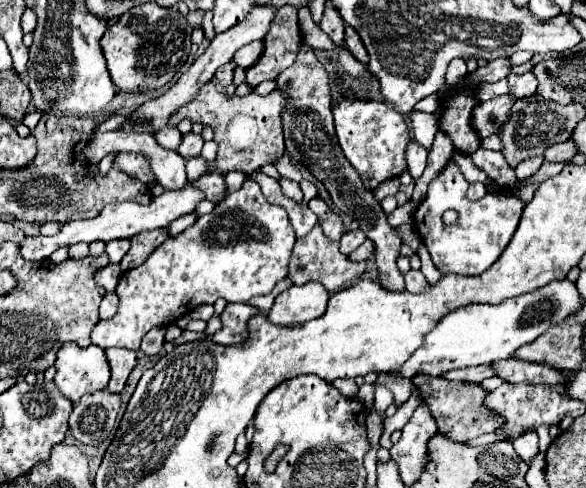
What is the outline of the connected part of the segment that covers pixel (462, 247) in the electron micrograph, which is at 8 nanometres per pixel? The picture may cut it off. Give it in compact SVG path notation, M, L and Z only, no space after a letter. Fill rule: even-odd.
M450 160L444 170L428 184L428 192L424 202L414 212L414 226L422 238L422 244L428 248L434 266L440 270L440 274L460 274L460 276L478 276L484 270L488 270L502 250L508 246L524 204L518 196L506 190L486 194L482 200L472 202L466 198L468 182L462 176L458 164ZM444 210L456 210L460 214L458 222L452 226L442 224L442 212Z

